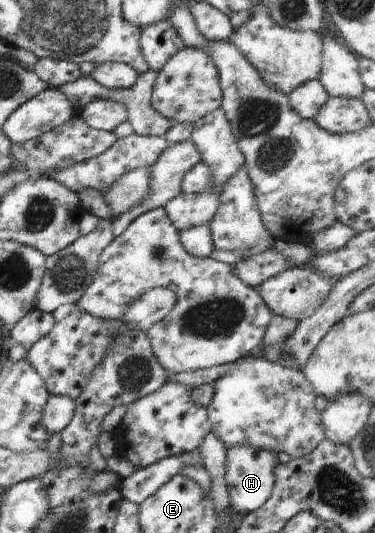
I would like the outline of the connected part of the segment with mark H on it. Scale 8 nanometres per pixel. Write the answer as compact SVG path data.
M234 444L226 452L226 483L229 491L226 495L229 498L228 505L236 512L247 514L264 506L272 495L274 487L274 468L278 464L276 452L272 450L258 450L252 446L240 446Z

